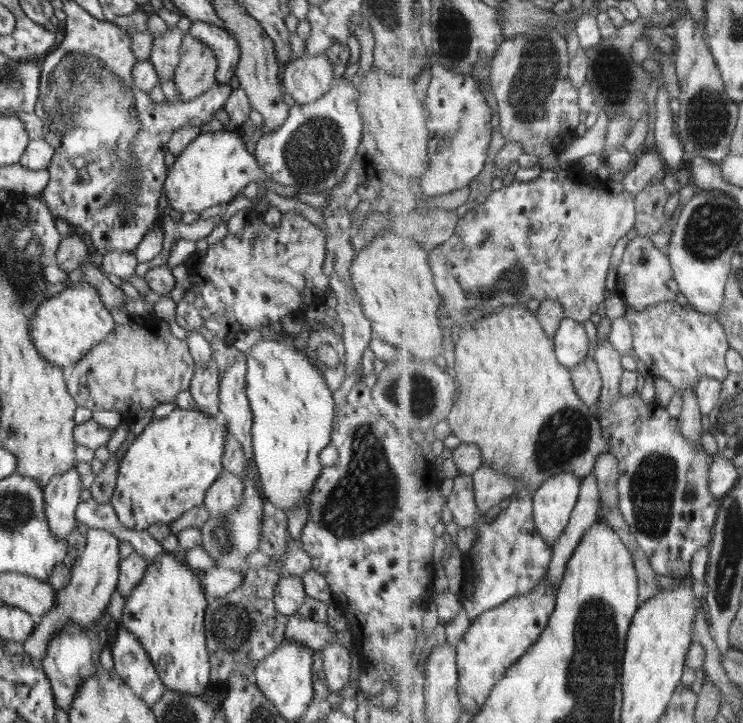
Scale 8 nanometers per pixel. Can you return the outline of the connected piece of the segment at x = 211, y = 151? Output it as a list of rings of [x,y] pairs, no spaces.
[[[232,128],[223,131],[214,129],[210,132],[201,132],[186,146],[174,162],[174,165],[167,172],[163,189],[165,190],[169,204],[182,214],[184,212],[214,212],[225,207],[235,197],[238,197],[251,182],[268,180],[267,174],[257,164],[257,159],[246,149],[245,142],[241,135],[233,132]]]

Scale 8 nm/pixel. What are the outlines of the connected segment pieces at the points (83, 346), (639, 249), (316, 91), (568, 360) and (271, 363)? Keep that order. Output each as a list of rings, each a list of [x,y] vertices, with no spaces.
[[[81,280],[40,303],[31,315],[29,327],[36,352],[42,354],[48,364],[68,372],[74,369],[90,349],[106,340],[108,334],[113,331],[115,322],[96,288]]]
[[[638,235],[630,241],[618,271],[619,292],[626,302],[640,310],[655,304],[676,300],[682,292],[673,260],[667,250],[660,248],[653,238]]]
[[[325,52],[304,55],[300,58],[292,58],[280,73],[280,79],[284,94],[288,93],[295,102],[299,105],[312,103],[319,98],[322,98],[330,90],[333,85],[332,70],[333,66],[330,64]]]
[[[572,317],[564,320],[558,334],[555,334],[558,358],[570,368],[578,367],[589,359],[592,350],[592,338],[580,319]]]
[[[265,333],[263,340],[254,344],[246,354],[245,390],[253,413],[253,460],[266,500],[287,512],[289,508],[305,502],[307,498],[310,500],[314,482],[321,473],[320,452],[330,444],[335,422],[333,393],[326,386],[324,376],[314,364],[314,359],[310,360],[304,351],[294,348],[290,340],[277,341]]]

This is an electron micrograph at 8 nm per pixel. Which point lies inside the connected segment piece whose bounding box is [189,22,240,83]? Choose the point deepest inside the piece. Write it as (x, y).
(225, 47)

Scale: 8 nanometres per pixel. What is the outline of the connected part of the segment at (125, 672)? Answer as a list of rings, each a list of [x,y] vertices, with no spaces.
[[[121,628],[115,636],[111,651],[113,668],[124,684],[149,705],[158,702],[167,688],[141,642],[127,629]]]

